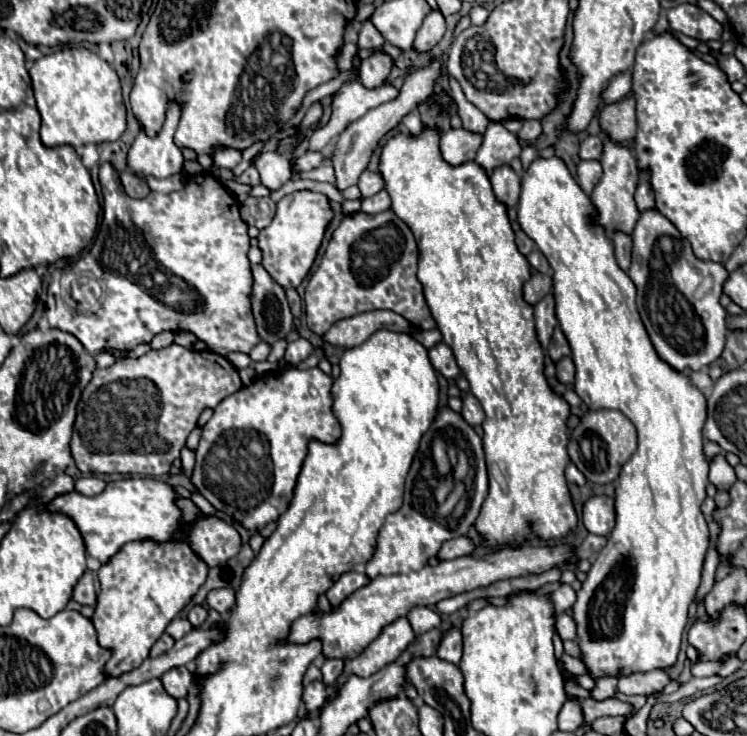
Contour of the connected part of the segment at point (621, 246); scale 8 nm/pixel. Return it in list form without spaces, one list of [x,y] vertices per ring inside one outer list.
[[[615,233],[613,235],[613,245],[615,245],[615,259],[617,265],[627,271],[631,265],[631,237],[623,235],[623,233]]]

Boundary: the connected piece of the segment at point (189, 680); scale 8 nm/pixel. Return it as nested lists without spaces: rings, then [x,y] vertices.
[[[173,667],[167,673],[163,673],[161,683],[171,697],[181,699],[187,697],[189,687],[193,685],[193,673],[187,667]]]

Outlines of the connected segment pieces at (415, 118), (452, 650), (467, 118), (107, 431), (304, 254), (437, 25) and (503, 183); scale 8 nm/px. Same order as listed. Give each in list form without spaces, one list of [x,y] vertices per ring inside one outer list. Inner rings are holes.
[[[413,111],[413,113],[409,113],[409,115],[405,115],[403,119],[401,119],[401,127],[403,129],[407,129],[409,133],[419,133],[421,131],[421,117],[417,115],[417,111]]]
[[[449,627],[447,631],[443,631],[443,639],[439,643],[437,655],[455,665],[459,663],[459,657],[463,655],[463,645],[461,645],[461,631],[457,627]]]
[[[451,81],[451,91],[453,91],[453,97],[455,97],[455,101],[457,101],[457,105],[459,105],[459,117],[461,117],[461,121],[463,121],[463,127],[465,129],[471,129],[471,131],[475,131],[475,133],[485,133],[485,129],[487,129],[487,125],[489,125],[489,119],[475,107],[475,105],[471,105],[465,97],[463,97],[463,91],[459,89],[459,85],[457,85],[457,81]]]
[[[181,345],[151,349],[141,357],[115,355],[117,361],[105,369],[95,369],[93,379],[83,389],[77,405],[77,419],[71,437],[71,455],[81,473],[141,473],[165,475],[179,457],[189,433],[195,429],[199,415],[207,407],[217,407],[225,397],[243,387],[237,369],[229,359],[213,351],[193,351]],[[151,413],[157,415],[157,435],[151,437]]]
[[[297,191],[297,193],[285,195],[277,203],[275,219],[271,221],[269,227],[261,229],[257,239],[259,239],[259,249],[263,253],[261,265],[283,289],[295,289],[307,277],[331,217],[333,217],[333,211],[329,207],[329,199],[321,193]]]
[[[431,9],[431,13],[425,17],[425,21],[415,37],[413,47],[417,51],[429,51],[433,45],[437,45],[441,41],[443,33],[445,33],[445,17],[439,9]]]
[[[501,165],[501,167],[493,169],[491,185],[493,185],[493,191],[501,203],[505,203],[507,207],[517,205],[521,179],[509,165]]]

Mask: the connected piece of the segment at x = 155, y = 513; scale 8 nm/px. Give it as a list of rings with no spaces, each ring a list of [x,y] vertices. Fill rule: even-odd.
[[[129,477],[107,483],[105,491],[95,497],[87,497],[77,491],[57,495],[51,503],[47,503],[47,509],[67,515],[77,525],[87,553],[103,563],[129,541],[147,537],[153,541],[169,541],[171,537],[181,537],[181,513],[175,505],[177,497],[179,495],[167,483],[155,481],[151,477]]]

